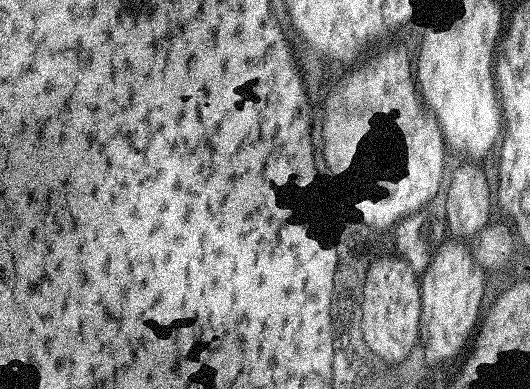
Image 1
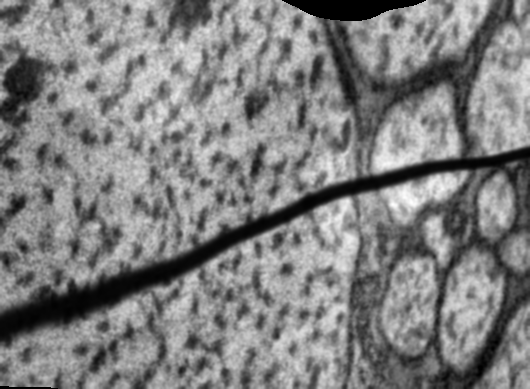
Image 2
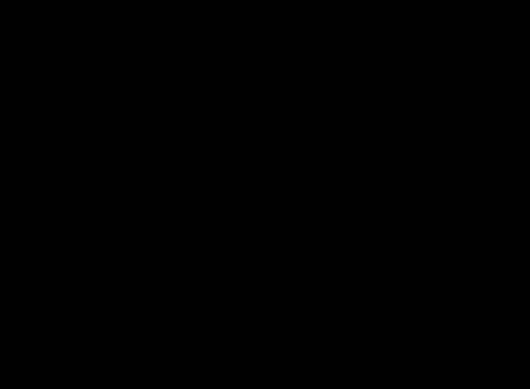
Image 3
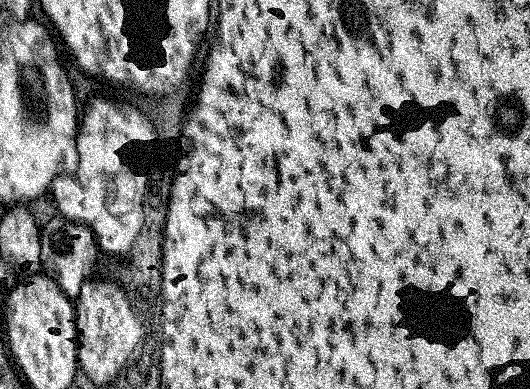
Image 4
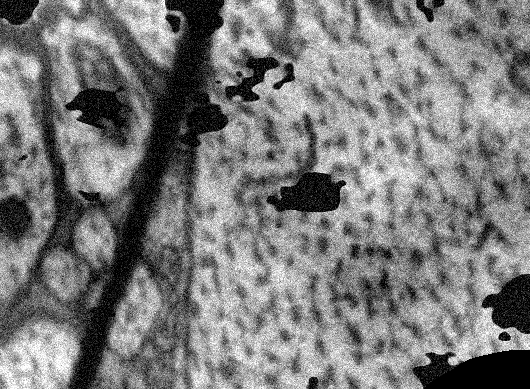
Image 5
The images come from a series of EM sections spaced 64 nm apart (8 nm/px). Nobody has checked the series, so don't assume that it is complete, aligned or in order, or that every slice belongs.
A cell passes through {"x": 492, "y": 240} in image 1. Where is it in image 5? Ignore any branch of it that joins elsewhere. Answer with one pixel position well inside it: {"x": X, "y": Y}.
{"x": 65, "y": 275}

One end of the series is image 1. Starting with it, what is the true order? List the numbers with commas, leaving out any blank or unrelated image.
1, 2, 4, 5

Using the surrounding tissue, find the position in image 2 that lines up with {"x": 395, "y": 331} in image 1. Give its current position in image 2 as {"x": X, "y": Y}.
{"x": 414, "y": 325}

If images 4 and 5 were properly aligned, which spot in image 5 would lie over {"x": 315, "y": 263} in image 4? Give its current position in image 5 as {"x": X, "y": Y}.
{"x": 351, "y": 227}

